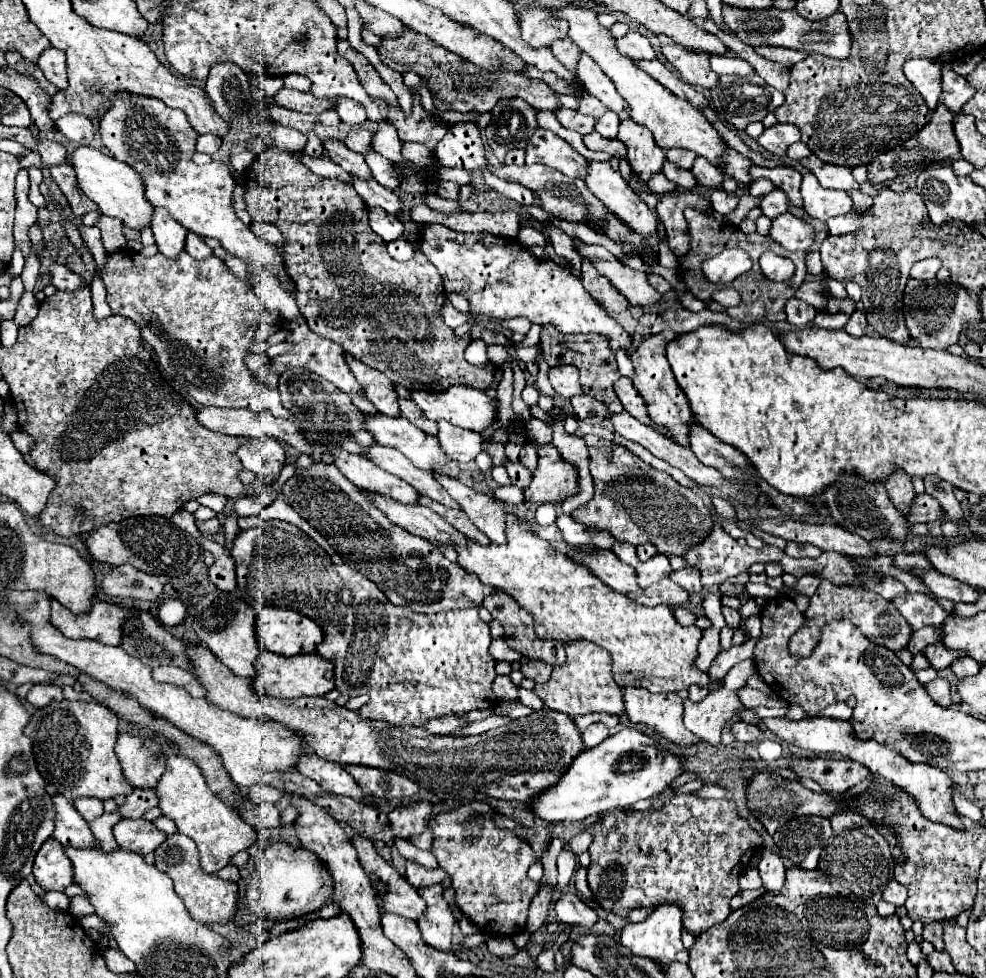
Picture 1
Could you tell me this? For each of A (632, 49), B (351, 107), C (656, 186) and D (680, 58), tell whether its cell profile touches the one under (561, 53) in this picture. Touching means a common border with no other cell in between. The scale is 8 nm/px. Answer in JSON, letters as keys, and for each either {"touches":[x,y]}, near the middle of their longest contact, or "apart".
{"A":"apart","B":"apart","C":"apart","D":"apart"}

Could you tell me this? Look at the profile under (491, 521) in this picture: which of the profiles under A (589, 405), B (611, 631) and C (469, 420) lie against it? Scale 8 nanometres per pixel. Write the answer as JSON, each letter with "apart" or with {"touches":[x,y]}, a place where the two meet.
{"A":"apart","B":{"touches":[504,532]},"C":"apart"}

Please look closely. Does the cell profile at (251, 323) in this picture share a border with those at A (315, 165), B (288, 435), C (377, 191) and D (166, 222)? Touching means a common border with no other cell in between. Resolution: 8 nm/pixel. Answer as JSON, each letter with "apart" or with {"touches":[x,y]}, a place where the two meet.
{"A":"apart","B":{"touches":[251,410]},"C":"apart","D":{"touches":[170,256]}}

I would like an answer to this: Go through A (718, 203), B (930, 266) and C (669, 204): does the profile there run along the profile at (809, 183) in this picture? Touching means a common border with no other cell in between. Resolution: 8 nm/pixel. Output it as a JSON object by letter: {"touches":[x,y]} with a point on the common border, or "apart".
{"A":"apart","B":"apart","C":"apart"}

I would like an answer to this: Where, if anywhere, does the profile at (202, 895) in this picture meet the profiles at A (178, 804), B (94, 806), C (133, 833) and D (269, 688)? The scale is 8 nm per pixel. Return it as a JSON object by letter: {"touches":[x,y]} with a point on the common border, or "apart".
{"A":{"touches":[197,852]},"B":"apart","C":{"touches":[160,844]},"D":"apart"}

